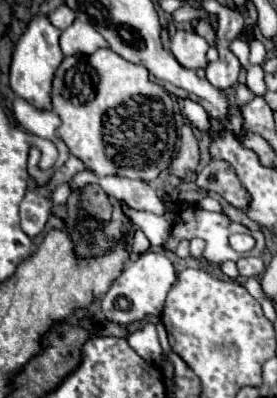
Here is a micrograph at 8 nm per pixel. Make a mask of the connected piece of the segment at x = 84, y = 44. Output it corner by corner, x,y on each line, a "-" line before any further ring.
74,20
66,30
62,30
60,48
64,56
88,56
106,48
106,40
88,22

